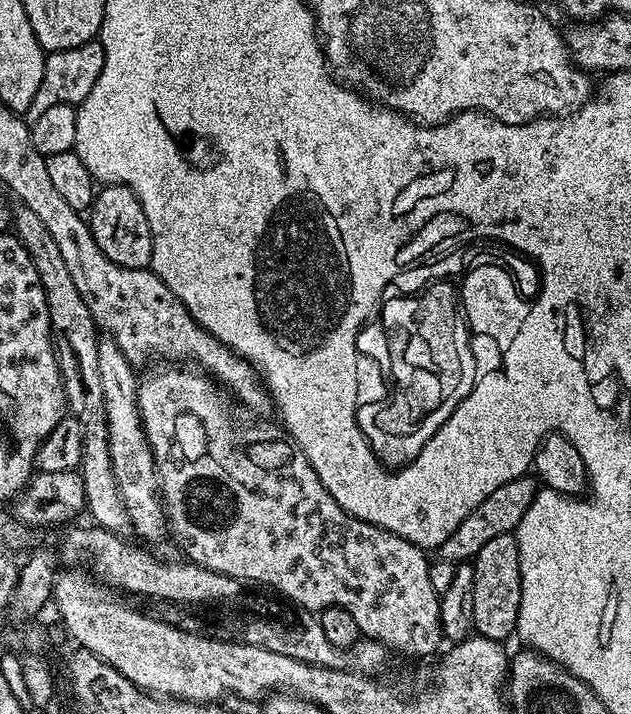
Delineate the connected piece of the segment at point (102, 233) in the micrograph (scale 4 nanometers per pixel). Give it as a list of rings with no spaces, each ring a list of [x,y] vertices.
[[[108,184],[97,191],[96,201],[90,209],[90,227],[94,242],[98,242],[98,250],[102,250],[102,254],[106,254],[110,262],[118,262],[118,266],[127,268],[148,268],[151,265],[150,222],[146,222],[142,202],[136,197],[134,190],[130,190],[125,184]]]

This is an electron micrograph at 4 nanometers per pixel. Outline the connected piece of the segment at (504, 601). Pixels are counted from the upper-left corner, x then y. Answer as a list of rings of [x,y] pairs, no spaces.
[[[509,534],[498,538],[490,538],[490,542],[486,542],[486,546],[482,546],[482,550],[478,550],[478,554],[471,561],[471,566],[474,570],[474,618],[472,619],[472,627],[475,635],[501,642],[507,641],[507,636],[511,637],[516,631],[518,610],[522,598],[520,555],[518,554],[515,535]]]

